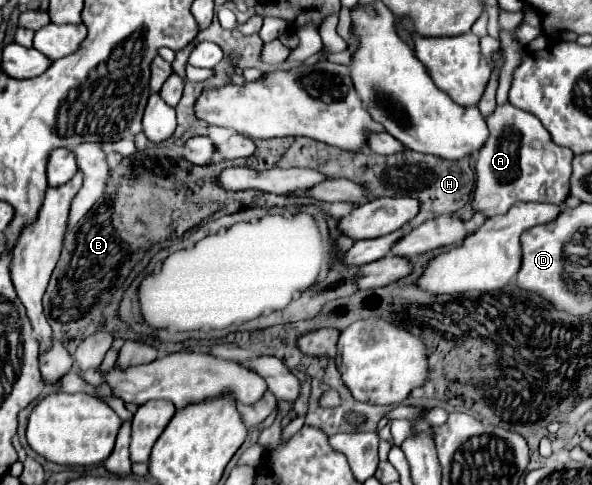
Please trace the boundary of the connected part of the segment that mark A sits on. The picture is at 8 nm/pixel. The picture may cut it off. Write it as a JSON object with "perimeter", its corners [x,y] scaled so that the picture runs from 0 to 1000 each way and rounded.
{"perimeter":[[[861,210],[838,219],[834,231],[821,243],[828,285],[821,301],[814,301],[807,330],[804,330],[804,392],[797,425],[804,437],[828,445],[855,441],[868,416],[926,416],[926,421],[949,421],[959,408],[959,379],[966,359],[966,309],[949,305],[929,289],[926,268],[902,243],[902,235],[889,235],[889,227],[875,227]]]}

